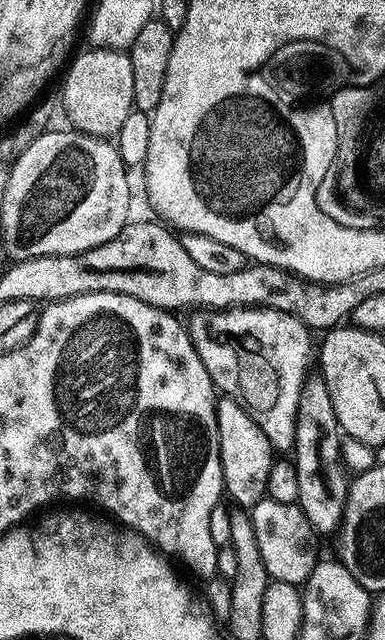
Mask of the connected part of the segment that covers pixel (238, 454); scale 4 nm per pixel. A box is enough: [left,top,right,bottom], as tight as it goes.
[217,396,275,508]

